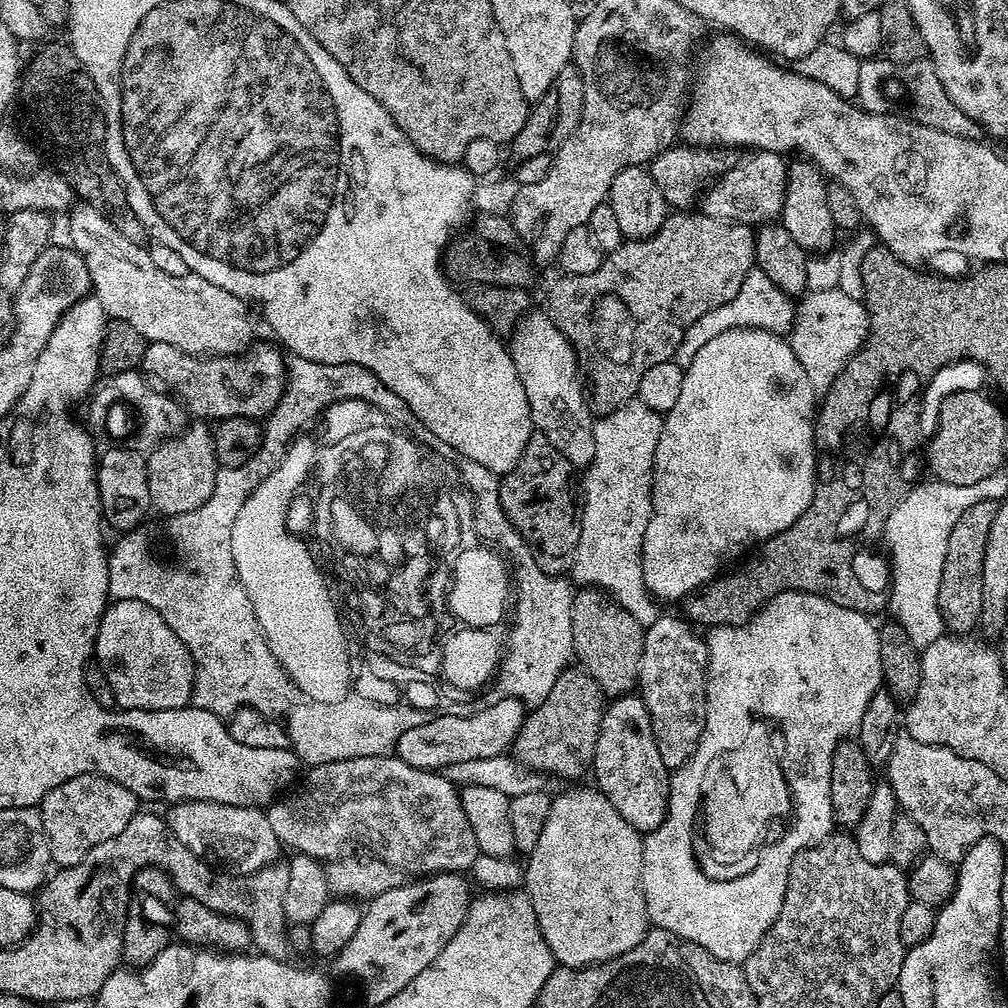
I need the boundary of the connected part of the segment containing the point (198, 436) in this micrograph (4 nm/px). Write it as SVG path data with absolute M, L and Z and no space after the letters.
M204 422L189 423L184 432L162 441L147 453L150 502L164 518L190 514L190 510L198 510L198 506L202 506L202 502L214 494L218 465L212 445L213 433L207 426Z

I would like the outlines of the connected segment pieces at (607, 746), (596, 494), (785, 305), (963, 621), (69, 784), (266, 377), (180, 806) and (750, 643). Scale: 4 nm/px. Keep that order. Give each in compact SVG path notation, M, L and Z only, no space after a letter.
M636 694L615 697L601 715L598 742L595 743L595 756L592 759L592 775L595 785L618 814L626 819L636 832L647 834L653 832L664 821L668 811L670 770L665 766L662 756L654 741L653 728L650 726L649 712L644 700Z
M639 398L618 406L610 414L599 417L592 425L594 458L583 469L584 496L580 510L580 533L574 565L577 585L600 589L607 593L618 607L629 611L643 626L653 624L662 614L657 601L648 591L642 574L642 542L652 513L652 471L658 438L664 429L664 416L650 410Z
M753 270L742 282L742 290L738 290L738 294L734 294L734 298L730 298L730 302L719 304L717 308L712 308L706 314L702 314L702 318L698 318L698 322L694 322L694 326L690 326L690 330L686 330L682 342L678 342L678 350L674 357L676 365L679 368L688 368L690 362L694 362L694 354L698 354L698 350L702 350L702 346L706 346L706 342L718 338L718 334L726 334L726 330L761 328L767 332L784 334L791 329L795 317L796 304L793 297L778 290L778 286L774 286L774 282L770 282L770 278L766 278L766 274Z
M995 500L980 501L970 506L955 522L946 547L945 566L942 569L941 586L938 589L938 606L945 625L953 633L964 634L969 631L968 612L979 613L981 605L983 555L986 554L987 535L990 524L999 510Z
M79 776L62 782L62 786L54 786L54 790L46 793L38 807L52 864L69 868L82 862L82 858L86 858L94 846L120 833L138 811L138 801L133 792L126 790L126 786L110 778Z
M151 342L144 355L142 368L153 381L161 380L165 385L160 384L165 389L175 393L180 403L187 408L193 417L207 418L212 422L219 422L226 418L242 418L243 416L266 418L272 413L274 406L278 406L286 383L285 353L275 343L272 344L253 343L251 347L245 348L239 356L201 358L183 352L178 346L170 346L170 342Z
M181 800L169 808L172 809L166 812L166 819L174 838L178 838L178 842L195 856L217 860L212 862L233 873L247 874L267 868L282 852L278 838L274 838L267 811L201 800Z
M780 592L764 605L751 620L744 624L722 624L711 629L712 633L707 633L706 643L708 646L708 697L709 702L706 706L706 716L710 716L710 722L730 722L738 718L738 714L752 714L754 718L760 718L763 712L772 712L772 700L760 700L768 688L820 688L820 728L824 728L824 712L840 712L839 731L841 733L851 729L857 729L862 720L862 715L870 702L873 694L883 685L883 670L881 655L879 654L879 634L880 629L876 624L872 625L865 613L854 609L847 609L844 606L835 605L825 597L815 596L810 592Z

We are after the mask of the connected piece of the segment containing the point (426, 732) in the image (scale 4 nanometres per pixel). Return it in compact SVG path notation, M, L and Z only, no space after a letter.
M505 698L502 702L487 707L486 710L474 713L473 716L438 715L433 715L428 722L416 726L412 730L406 730L406 734L402 734L402 738L396 742L394 749L395 755L399 756L402 762L406 762L415 768L425 768L427 772L435 772L450 766L454 762L470 762L470 758L494 758L505 755L511 749L518 730L524 725L526 706L520 700Z

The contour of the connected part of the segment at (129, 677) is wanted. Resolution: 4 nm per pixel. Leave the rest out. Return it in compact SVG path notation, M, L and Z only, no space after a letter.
M112 600L109 603L98 626L94 660L105 672L106 682L110 682L117 709L170 710L191 705L196 667L190 650L184 645L182 638L178 638L178 634L174 634L174 630L166 626L166 618L162 618L162 614L154 610L154 606L146 606L146 602Z

